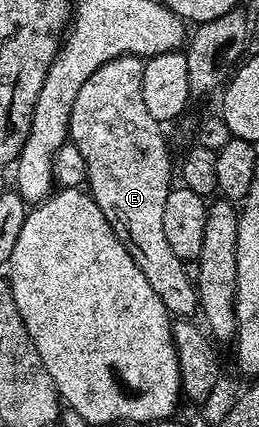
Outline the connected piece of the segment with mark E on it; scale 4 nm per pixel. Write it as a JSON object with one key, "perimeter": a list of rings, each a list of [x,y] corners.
{"perimeter":[[[125,55],[102,64],[88,78],[85,86],[77,90],[71,111],[69,136],[84,159],[87,167],[85,184],[101,214],[105,214],[105,222],[109,222],[113,234],[117,234],[125,250],[129,250],[133,262],[137,262],[141,274],[145,274],[149,286],[165,303],[168,312],[177,318],[189,318],[198,311],[198,296],[193,283],[185,274],[185,261],[173,254],[173,249],[165,239],[165,202],[173,187],[173,164],[171,168],[171,152],[163,137],[164,125],[155,120],[153,114],[149,114],[145,106],[145,94],[141,94],[144,63],[142,56]]]}

